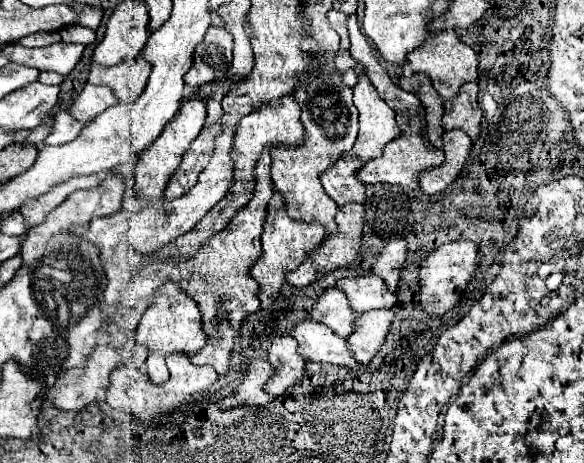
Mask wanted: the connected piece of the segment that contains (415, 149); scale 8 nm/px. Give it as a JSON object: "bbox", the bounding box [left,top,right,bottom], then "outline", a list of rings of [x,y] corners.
{"bbox":[349,16,445,188],"outline":[[[349,16],[349,40],[351,40],[351,54],[353,58],[367,70],[375,90],[379,92],[379,96],[395,110],[397,114],[397,126],[401,128],[399,138],[391,140],[385,148],[383,154],[375,160],[369,160],[365,166],[361,166],[357,170],[357,178],[363,184],[375,184],[375,182],[387,182],[387,184],[397,184],[397,186],[407,186],[407,188],[419,188],[417,184],[417,176],[419,172],[427,170],[427,168],[435,168],[439,164],[443,164],[445,156],[443,150],[429,146],[429,142],[425,140],[425,130],[423,130],[423,106],[419,104],[419,98],[415,98],[411,92],[401,90],[397,84],[393,84],[391,76],[387,74],[387,70],[383,68],[381,60],[375,56],[369,40],[361,34],[359,26],[357,26],[357,16]]]}

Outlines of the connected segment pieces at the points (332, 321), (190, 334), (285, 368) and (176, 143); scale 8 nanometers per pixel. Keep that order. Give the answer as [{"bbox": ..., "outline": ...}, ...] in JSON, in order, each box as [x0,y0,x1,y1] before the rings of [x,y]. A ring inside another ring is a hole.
[{"bbox":[309,288,357,338],"outline":[[[327,288],[315,300],[313,308],[309,310],[309,316],[311,320],[329,326],[337,336],[347,338],[351,334],[351,324],[355,322],[357,314],[351,312],[343,292],[339,292],[337,288]]]},{"bbox":[135,282,207,384],"outline":[[[165,282],[163,286],[159,286],[153,294],[153,300],[151,300],[147,312],[143,314],[143,318],[139,322],[139,328],[135,332],[135,342],[149,348],[147,374],[149,374],[151,382],[153,384],[167,382],[165,358],[171,352],[185,352],[191,358],[207,342],[207,334],[203,332],[203,326],[201,326],[201,312],[197,308],[195,300],[191,300],[187,296],[187,292],[181,290],[179,284],[175,284],[175,282]]]},{"bbox":[263,336,305,396],"outline":[[[281,336],[271,342],[267,350],[267,362],[273,368],[273,376],[263,386],[267,394],[281,396],[299,380],[299,376],[303,376],[305,360],[297,354],[295,340],[291,340],[291,336]]]},{"bbox":[135,94,205,202],"outline":[[[191,94],[185,96],[179,104],[179,112],[175,114],[175,120],[167,122],[167,128],[163,128],[163,132],[159,134],[159,138],[149,144],[143,152],[139,152],[139,160],[137,160],[137,174],[135,174],[135,188],[139,194],[141,202],[157,202],[163,196],[163,188],[171,176],[171,172],[177,168],[181,156],[187,152],[191,140],[195,140],[195,136],[199,136],[203,124],[205,124],[205,100],[199,94]]]}]

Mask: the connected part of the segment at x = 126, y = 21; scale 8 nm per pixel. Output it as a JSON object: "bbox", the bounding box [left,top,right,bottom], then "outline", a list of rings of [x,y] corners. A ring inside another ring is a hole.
{"bbox":[93,2,149,66],"outline":[[[123,2],[115,8],[107,22],[105,38],[93,52],[93,64],[115,66],[141,54],[149,38],[147,6],[137,2]]]}

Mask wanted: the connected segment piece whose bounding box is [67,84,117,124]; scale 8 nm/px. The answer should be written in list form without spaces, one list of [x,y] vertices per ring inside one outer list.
[[[85,84],[83,92],[79,94],[79,98],[71,104],[71,108],[67,110],[75,120],[79,122],[91,122],[95,116],[99,116],[101,112],[105,112],[107,108],[115,106],[115,94],[109,88],[103,86],[93,86],[93,84]]]

